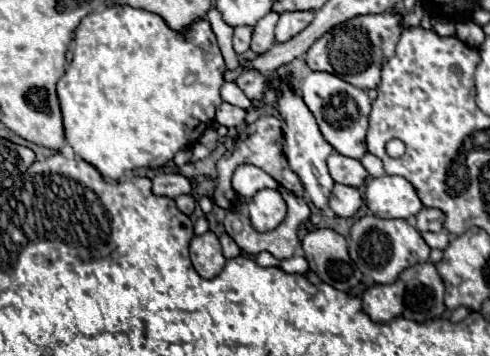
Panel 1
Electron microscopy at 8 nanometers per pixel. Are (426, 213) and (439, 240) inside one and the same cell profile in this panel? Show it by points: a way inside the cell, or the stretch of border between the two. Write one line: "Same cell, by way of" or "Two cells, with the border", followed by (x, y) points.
Two cells, with the border (421, 233), (426, 231), (436, 233), (444, 231)

